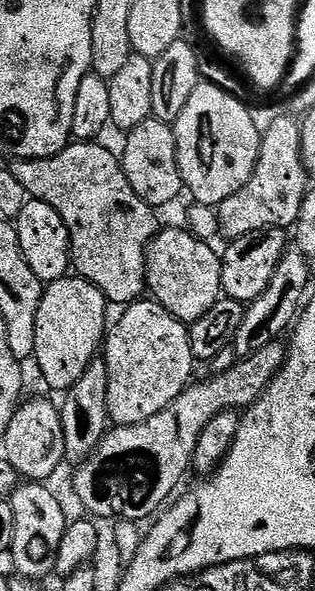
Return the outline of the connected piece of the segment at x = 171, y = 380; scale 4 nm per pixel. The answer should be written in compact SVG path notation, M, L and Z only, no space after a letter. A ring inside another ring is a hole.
M152 299L133 302L124 310L117 322L112 322L103 342L103 356L107 363L107 407L109 421L114 426L134 425L159 415L194 380L195 362L191 351L191 339L186 322L175 319Z

